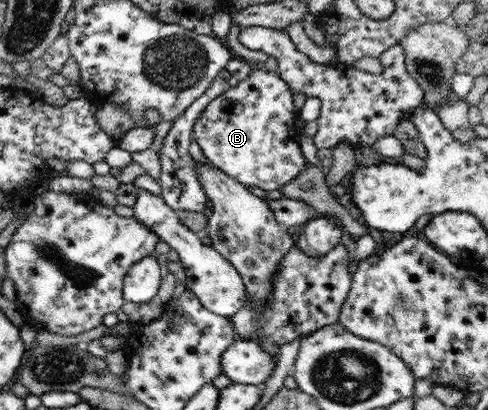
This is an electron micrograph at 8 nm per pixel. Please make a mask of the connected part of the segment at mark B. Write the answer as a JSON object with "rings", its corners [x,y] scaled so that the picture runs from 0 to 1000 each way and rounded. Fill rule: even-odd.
{"rings":[[[520,161],[504,193],[467,215],[422,259],[398,298],[391,332],[426,393],[463,427],[504,454],[533,456],[547,468],[574,463],[621,422],[629,405],[629,388],[617,371],[619,324],[611,320],[611,268],[602,268],[598,232],[594,210],[568,178],[547,176],[537,161]]]}

